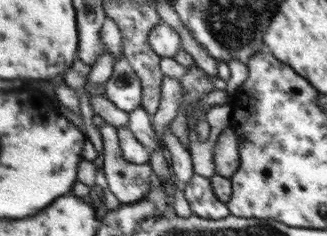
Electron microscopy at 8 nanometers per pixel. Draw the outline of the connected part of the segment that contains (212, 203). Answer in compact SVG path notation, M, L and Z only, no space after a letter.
M194 174L191 180L183 185L183 190L193 214L207 220L224 219L230 215L226 203L215 196L210 178Z

